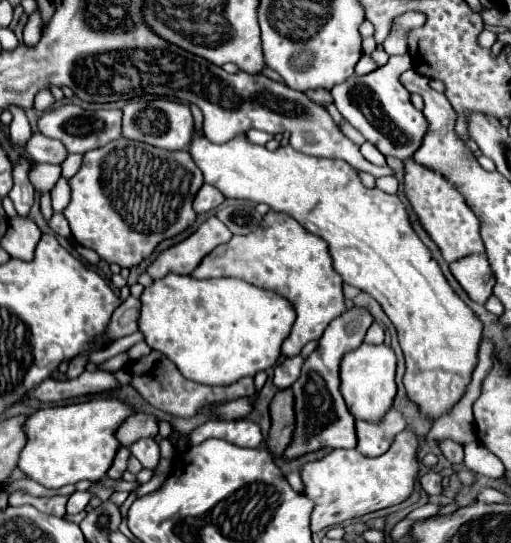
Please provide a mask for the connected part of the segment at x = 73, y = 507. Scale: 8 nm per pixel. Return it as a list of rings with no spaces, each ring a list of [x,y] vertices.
[[[76,491],[76,493],[68,499],[66,511],[68,511],[70,515],[76,515],[76,513],[80,513],[80,511],[86,509],[86,505],[90,503],[90,499],[92,499],[92,495],[90,495],[88,491]]]

